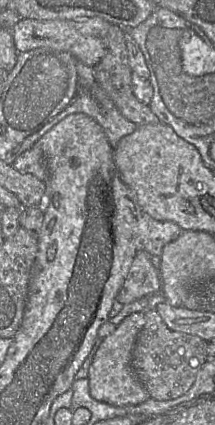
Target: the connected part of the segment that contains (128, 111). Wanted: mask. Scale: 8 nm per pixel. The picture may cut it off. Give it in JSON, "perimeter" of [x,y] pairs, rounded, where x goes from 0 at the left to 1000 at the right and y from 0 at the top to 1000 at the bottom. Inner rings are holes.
{"perimeter":[[[516,56],[498,87],[488,129],[433,160],[433,176],[456,200],[521,235],[553,264],[633,294],[749,289],[707,264],[698,249],[656,240],[619,219],[614,165],[600,151],[591,111],[581,99],[581,68]]]}

